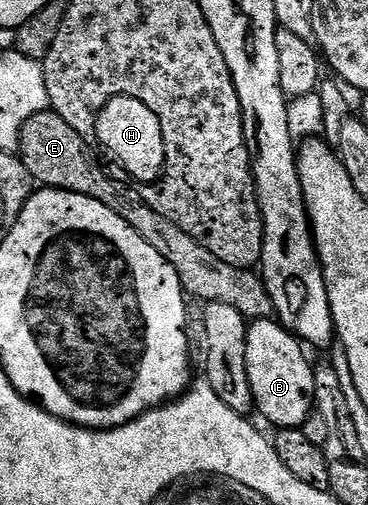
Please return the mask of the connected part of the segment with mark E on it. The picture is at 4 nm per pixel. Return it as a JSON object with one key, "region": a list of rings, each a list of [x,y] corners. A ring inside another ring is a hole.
{"region":[[[48,109],[33,114],[23,124],[19,157],[34,183],[50,190],[66,190],[79,196],[91,196],[91,200],[107,204],[107,208],[127,220],[127,224],[131,224],[131,228],[135,228],[135,232],[139,232],[139,236],[143,236],[143,240],[147,240],[147,244],[151,244],[151,248],[155,248],[159,256],[163,256],[163,260],[175,268],[181,286],[190,299],[198,298],[201,304],[231,304],[231,308],[238,310],[246,320],[274,317],[271,298],[256,269],[240,270],[231,264],[223,264],[219,256],[211,256],[211,252],[187,236],[183,228],[159,216],[159,212],[155,212],[142,200],[140,193],[128,194],[123,187],[116,186],[97,163],[89,145],[86,138],[79,136],[79,132],[75,132],[75,128],[63,120],[63,116]]]}

